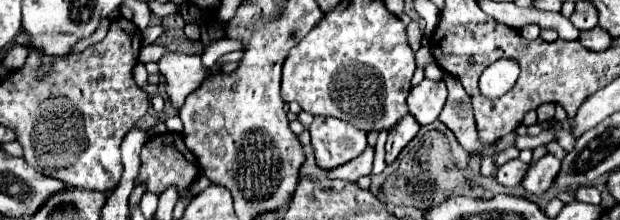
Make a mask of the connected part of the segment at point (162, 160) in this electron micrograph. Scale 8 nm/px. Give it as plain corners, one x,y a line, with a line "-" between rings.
170,132
170,134
164,134
164,136
150,138
144,144
140,158
142,158
142,166
140,166
138,182
146,182
150,192
162,194
170,184
174,184
178,188
178,192
180,192
180,198
188,196
190,184
196,180
196,174
198,174
198,164
196,164
194,154
186,148
184,138
180,134

